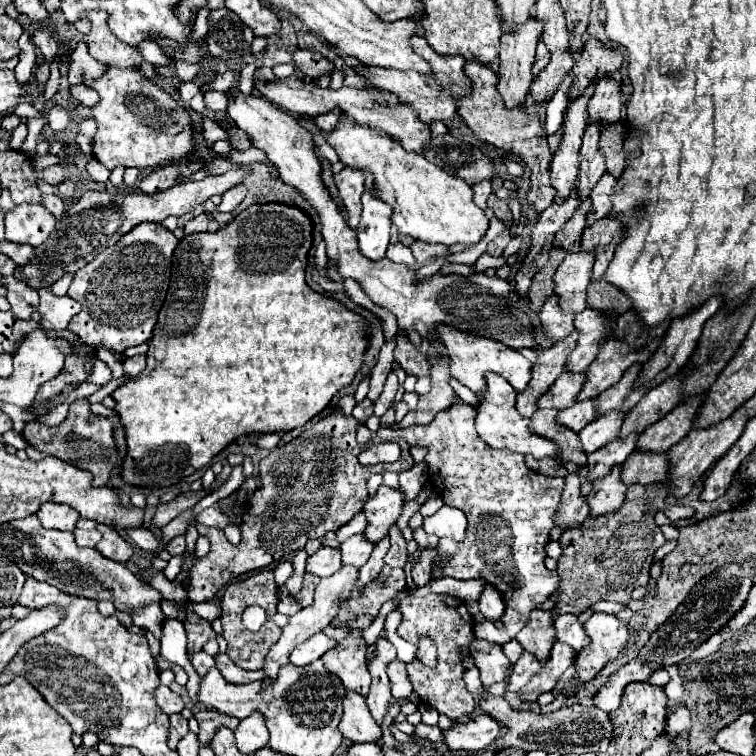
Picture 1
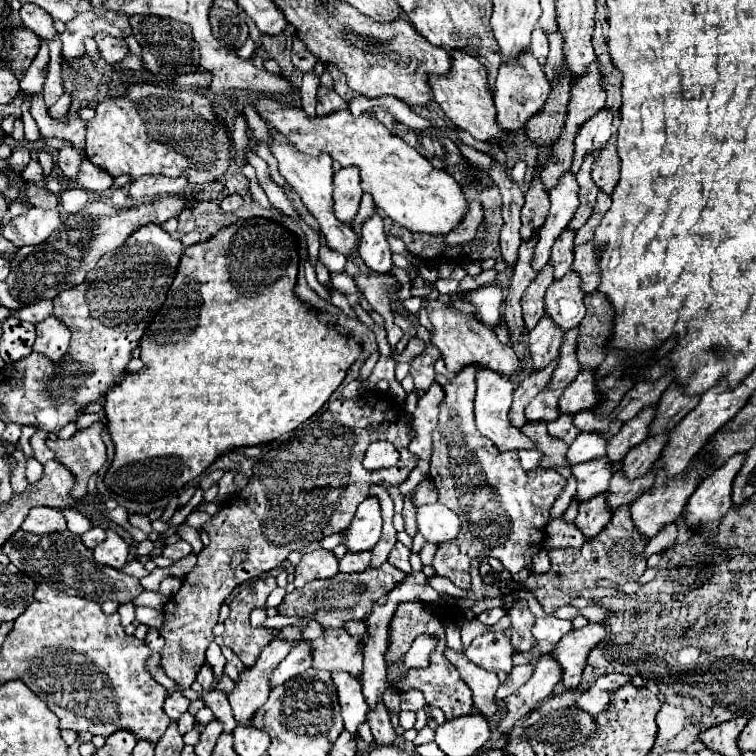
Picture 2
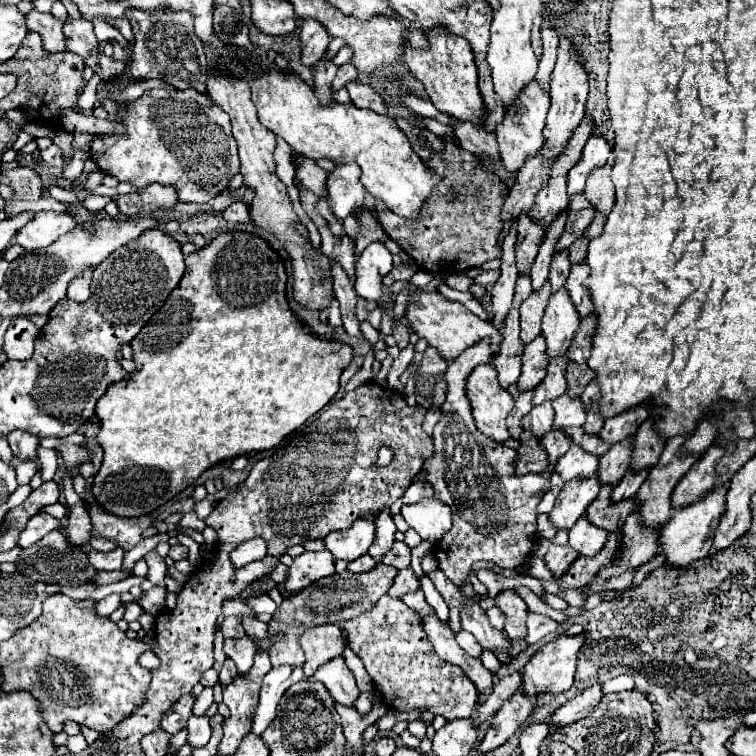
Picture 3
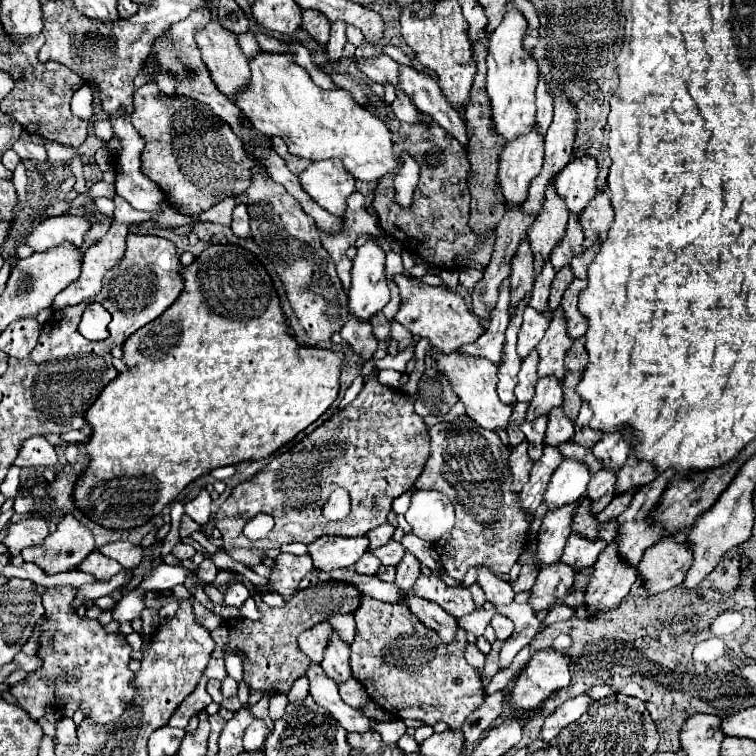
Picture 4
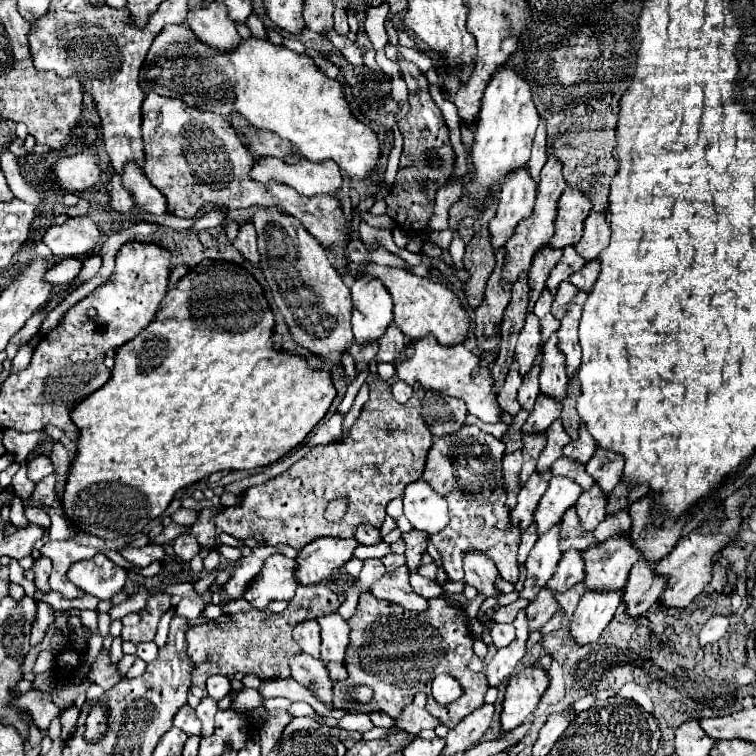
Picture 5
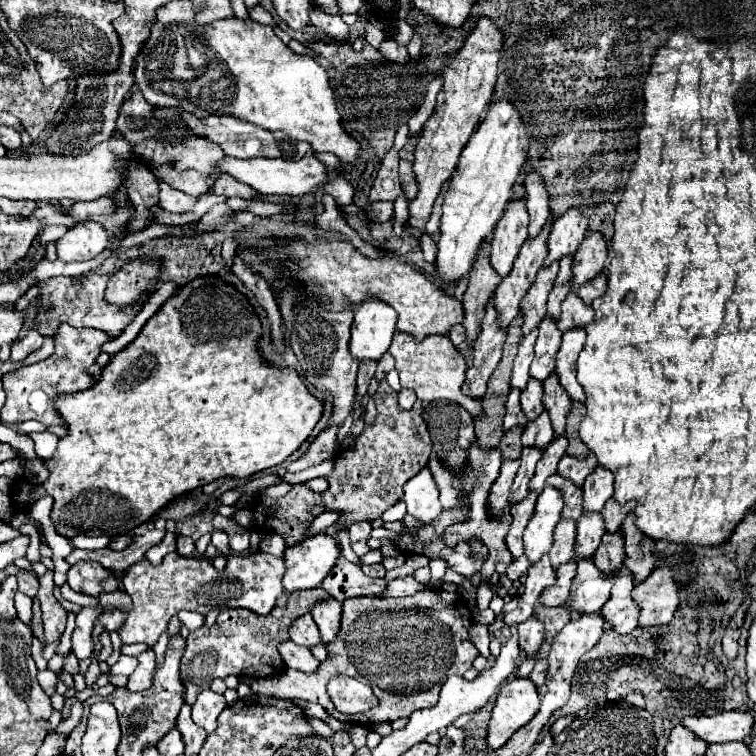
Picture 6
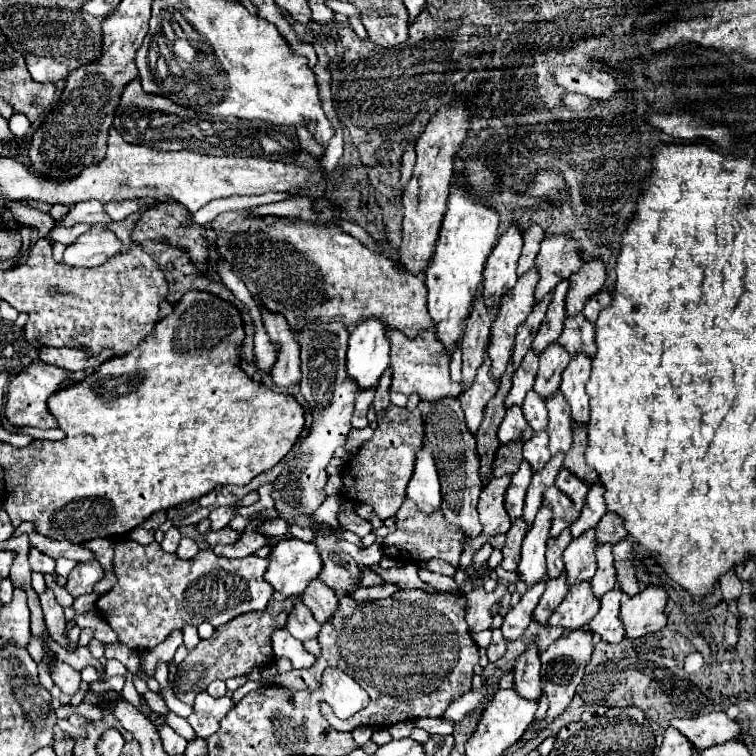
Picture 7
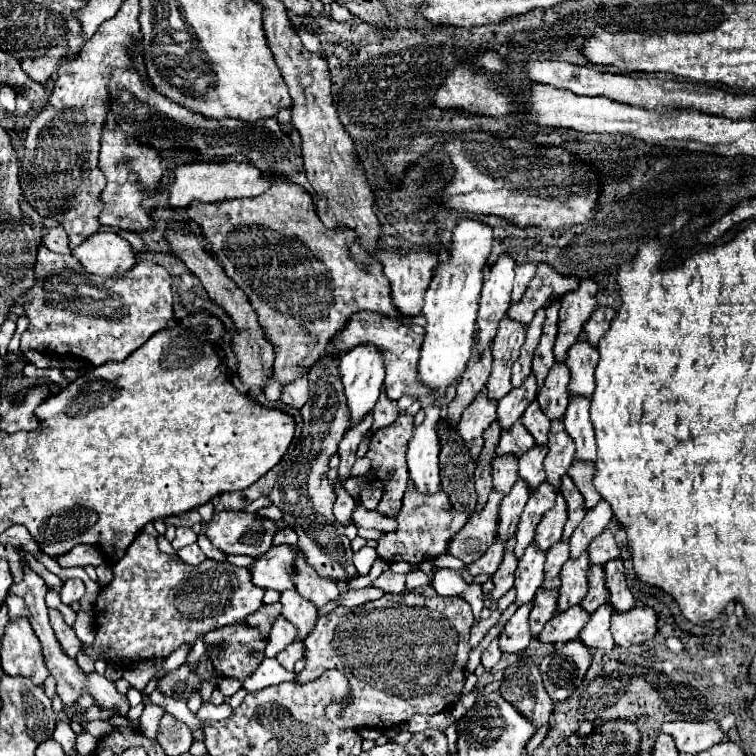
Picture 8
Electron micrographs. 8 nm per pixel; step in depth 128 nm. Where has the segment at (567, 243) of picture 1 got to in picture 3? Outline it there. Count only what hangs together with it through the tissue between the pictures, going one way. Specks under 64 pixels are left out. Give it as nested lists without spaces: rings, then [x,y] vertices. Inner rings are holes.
[[[556,252],[552,258],[552,266],[550,266],[550,284],[552,284],[552,292],[558,292],[568,278],[570,272],[570,260],[568,260],[568,252]]]

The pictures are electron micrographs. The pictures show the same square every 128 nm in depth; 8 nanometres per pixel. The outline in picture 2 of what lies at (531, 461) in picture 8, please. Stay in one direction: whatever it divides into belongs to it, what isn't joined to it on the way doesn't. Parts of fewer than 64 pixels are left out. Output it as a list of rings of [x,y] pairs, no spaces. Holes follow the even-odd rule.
[[[578,328],[564,334],[562,346],[560,346],[560,360],[552,374],[548,390],[564,390],[578,376],[580,364],[576,358],[576,336],[578,336]]]

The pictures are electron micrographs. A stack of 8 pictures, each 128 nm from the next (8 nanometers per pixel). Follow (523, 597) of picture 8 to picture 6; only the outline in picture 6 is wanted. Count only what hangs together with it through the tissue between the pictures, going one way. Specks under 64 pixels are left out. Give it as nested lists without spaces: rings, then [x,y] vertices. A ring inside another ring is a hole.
[[[546,486],[544,492],[538,496],[534,516],[524,532],[524,554],[530,564],[538,562],[544,554],[548,554],[552,544],[552,532],[562,518],[562,506],[562,494],[556,488]]]

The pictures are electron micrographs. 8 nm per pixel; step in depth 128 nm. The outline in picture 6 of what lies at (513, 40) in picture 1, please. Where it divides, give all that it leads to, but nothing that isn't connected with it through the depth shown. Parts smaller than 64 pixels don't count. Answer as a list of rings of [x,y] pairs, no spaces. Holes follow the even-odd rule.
[[[512,200],[492,234],[492,268],[506,278],[522,244],[528,240],[528,212],[524,200]]]

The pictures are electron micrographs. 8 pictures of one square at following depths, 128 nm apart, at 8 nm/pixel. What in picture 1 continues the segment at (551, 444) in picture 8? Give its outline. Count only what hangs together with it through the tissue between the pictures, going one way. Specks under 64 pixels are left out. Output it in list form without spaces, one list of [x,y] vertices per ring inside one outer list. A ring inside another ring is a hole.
[[[594,252],[566,254],[564,262],[554,274],[554,292],[560,300],[562,312],[580,314],[586,308],[586,288],[590,284],[594,266]]]

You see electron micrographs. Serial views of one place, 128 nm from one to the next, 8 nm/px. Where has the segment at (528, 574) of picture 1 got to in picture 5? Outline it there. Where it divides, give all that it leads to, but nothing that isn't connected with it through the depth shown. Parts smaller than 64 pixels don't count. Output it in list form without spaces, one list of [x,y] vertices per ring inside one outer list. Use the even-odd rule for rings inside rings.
[[[464,426],[456,434],[436,438],[428,452],[424,480],[448,502],[450,524],[430,540],[444,560],[448,580],[462,580],[462,558],[468,550],[480,550],[494,560],[500,576],[512,584],[518,582],[518,544],[520,528],[510,524],[510,510],[504,506],[506,490],[502,486],[504,444],[478,426]]]

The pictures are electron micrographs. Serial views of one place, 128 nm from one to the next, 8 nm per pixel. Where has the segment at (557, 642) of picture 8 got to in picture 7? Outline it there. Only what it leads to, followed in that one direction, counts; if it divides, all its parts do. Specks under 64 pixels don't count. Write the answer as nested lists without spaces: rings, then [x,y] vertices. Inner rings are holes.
[[[590,582],[574,584],[568,596],[548,618],[548,626],[562,626],[568,630],[584,628],[596,616],[598,608],[600,608],[600,600],[594,598]]]

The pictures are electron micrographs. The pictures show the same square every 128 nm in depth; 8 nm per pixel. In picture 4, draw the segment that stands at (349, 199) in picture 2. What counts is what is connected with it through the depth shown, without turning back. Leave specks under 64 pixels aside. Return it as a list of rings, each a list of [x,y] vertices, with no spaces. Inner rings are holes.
[[[334,158],[310,164],[298,174],[298,180],[314,202],[338,218],[346,210],[346,198],[356,190],[356,180],[344,170],[342,162]]]

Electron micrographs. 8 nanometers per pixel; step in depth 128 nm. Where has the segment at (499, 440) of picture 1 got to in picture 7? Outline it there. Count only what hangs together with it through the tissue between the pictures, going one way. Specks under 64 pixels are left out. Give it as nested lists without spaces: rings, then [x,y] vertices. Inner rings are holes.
[[[388,328],[388,342],[392,344],[390,350],[390,368],[392,368],[392,392],[402,392],[406,396],[418,394],[426,402],[440,400],[444,396],[458,396],[462,392],[458,382],[450,380],[448,364],[450,358],[442,352],[442,344],[438,342],[434,330],[422,330],[416,338],[408,338],[406,334]]]

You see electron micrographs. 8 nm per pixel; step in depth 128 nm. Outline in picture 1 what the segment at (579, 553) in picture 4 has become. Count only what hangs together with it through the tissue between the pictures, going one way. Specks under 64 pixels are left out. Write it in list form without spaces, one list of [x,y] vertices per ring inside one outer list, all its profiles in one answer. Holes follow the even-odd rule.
[[[614,468],[608,476],[596,480],[592,484],[592,492],[586,496],[586,502],[590,506],[590,518],[598,518],[610,512],[616,512],[622,502],[624,502],[624,494],[626,494],[626,486],[620,480],[620,468]]]

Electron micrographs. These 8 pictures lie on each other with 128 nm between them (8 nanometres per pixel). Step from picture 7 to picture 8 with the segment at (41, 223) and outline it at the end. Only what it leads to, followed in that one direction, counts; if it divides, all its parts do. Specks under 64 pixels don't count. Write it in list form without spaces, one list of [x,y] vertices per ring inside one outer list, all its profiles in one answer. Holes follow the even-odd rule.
[[[58,226],[58,228],[52,228],[52,230],[46,234],[44,240],[46,240],[44,244],[46,244],[50,250],[58,252],[58,254],[70,252],[70,248],[68,248],[68,236],[66,236],[66,232],[64,232],[60,226]]]

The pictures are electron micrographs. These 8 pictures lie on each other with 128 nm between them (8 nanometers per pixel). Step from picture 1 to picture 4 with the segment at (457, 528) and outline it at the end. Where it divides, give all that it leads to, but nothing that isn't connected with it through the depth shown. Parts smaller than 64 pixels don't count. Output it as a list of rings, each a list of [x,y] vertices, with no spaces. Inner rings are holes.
[[[414,490],[406,520],[412,532],[426,540],[436,542],[454,526],[454,506],[452,502],[434,490]]]

